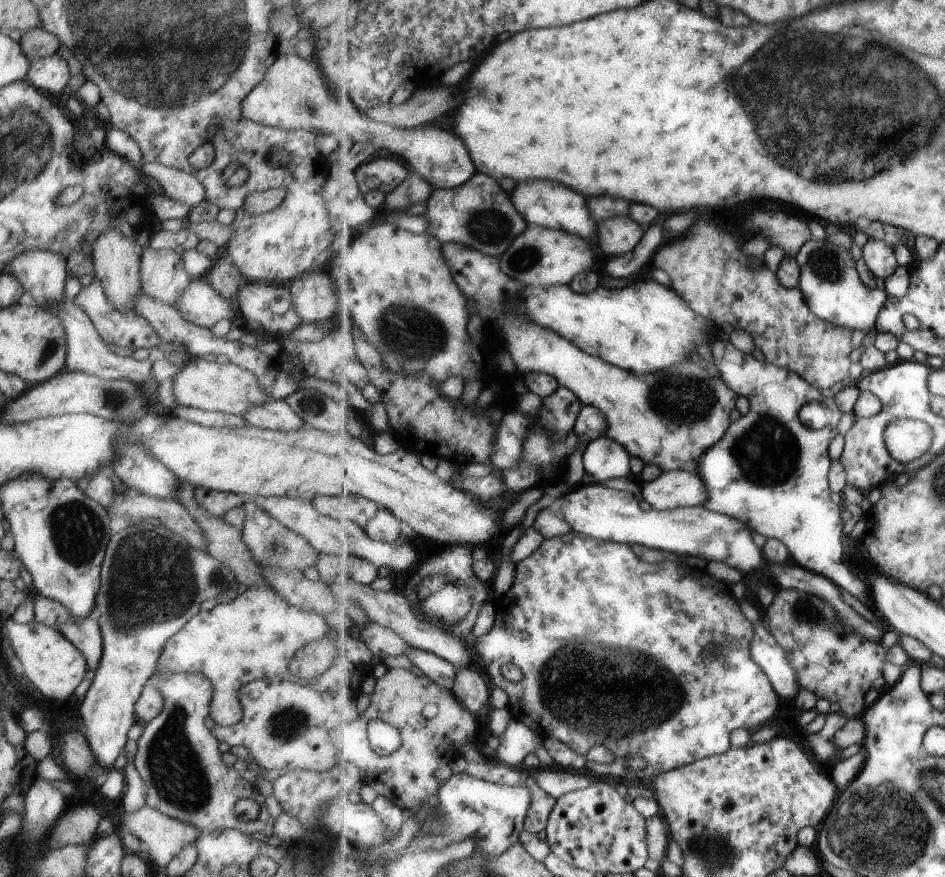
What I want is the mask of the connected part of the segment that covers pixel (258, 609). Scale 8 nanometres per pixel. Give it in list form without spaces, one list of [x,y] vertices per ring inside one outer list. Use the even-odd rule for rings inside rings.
[[[251,587],[244,594],[236,596],[232,602],[218,604],[210,612],[200,610],[188,620],[188,623],[166,642],[158,660],[158,671],[168,672],[175,667],[181,667],[186,672],[206,676],[213,687],[209,717],[220,727],[233,726],[243,718],[243,709],[239,700],[240,688],[250,682],[271,677],[281,677],[292,682],[298,680],[289,670],[294,654],[308,642],[322,636],[336,637],[339,642],[349,642],[349,640],[358,642],[358,650],[371,651],[356,631],[334,631],[328,626],[324,617],[316,615],[316,612],[291,606],[276,590],[270,587],[264,589]]]

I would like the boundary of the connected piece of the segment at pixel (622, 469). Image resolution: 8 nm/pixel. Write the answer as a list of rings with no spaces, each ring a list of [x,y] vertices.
[[[606,436],[592,441],[585,453],[587,472],[600,484],[606,484],[607,480],[613,478],[633,478],[630,462],[630,452],[622,444]]]

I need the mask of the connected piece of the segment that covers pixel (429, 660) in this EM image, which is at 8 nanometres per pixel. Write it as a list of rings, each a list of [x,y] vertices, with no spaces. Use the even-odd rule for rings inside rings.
[[[412,646],[408,658],[413,662],[414,669],[430,676],[437,684],[448,691],[453,692],[455,690],[459,669],[452,662],[436,654],[414,649]]]

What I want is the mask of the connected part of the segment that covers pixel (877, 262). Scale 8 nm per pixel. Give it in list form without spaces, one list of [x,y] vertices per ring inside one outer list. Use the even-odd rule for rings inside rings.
[[[872,237],[864,248],[865,260],[878,278],[886,282],[890,276],[898,272],[900,268],[898,254],[890,244]]]

